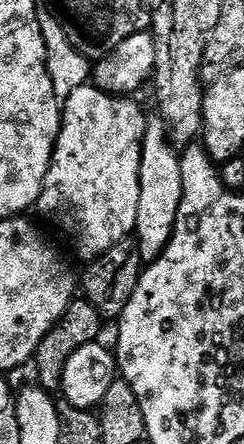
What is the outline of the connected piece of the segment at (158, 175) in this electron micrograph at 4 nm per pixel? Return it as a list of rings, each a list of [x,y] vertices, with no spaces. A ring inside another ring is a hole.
[[[148,120],[143,136],[143,150],[141,151],[141,199],[137,203],[137,223],[133,234],[134,240],[139,242],[139,250],[144,262],[157,260],[169,243],[173,235],[173,227],[177,223],[177,211],[181,207],[181,163],[180,154],[176,146],[172,145],[167,126],[162,120]]]

